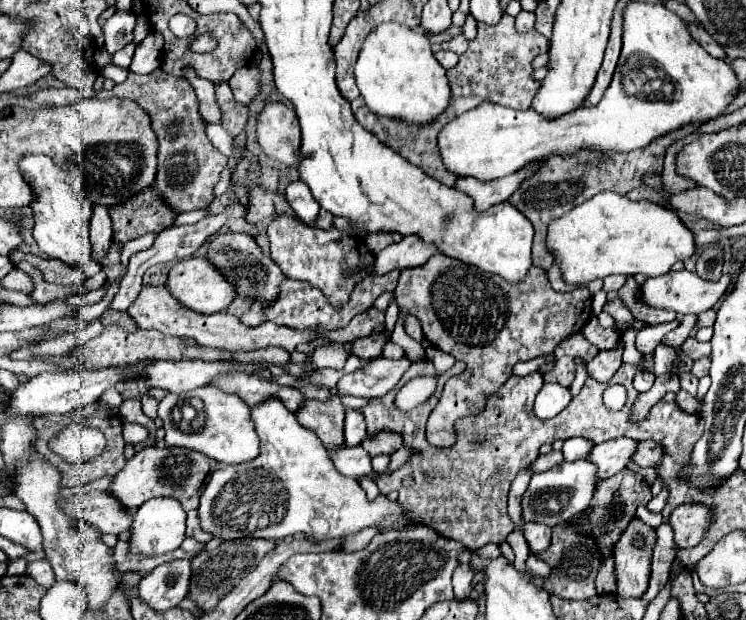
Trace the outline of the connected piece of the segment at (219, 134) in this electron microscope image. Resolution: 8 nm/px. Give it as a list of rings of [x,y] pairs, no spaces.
[[[208,124],[206,130],[208,130],[208,136],[210,136],[210,142],[228,158],[228,164],[234,166],[232,168],[232,172],[234,172],[236,170],[236,160],[232,158],[232,136],[220,124]]]

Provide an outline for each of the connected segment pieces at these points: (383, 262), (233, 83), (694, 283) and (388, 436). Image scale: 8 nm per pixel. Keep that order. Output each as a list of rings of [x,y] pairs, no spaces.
[[[416,234],[404,236],[398,244],[390,244],[384,250],[380,250],[374,258],[374,274],[386,274],[394,268],[412,268],[422,266],[428,262],[430,256],[440,252],[434,244],[428,244],[424,240],[418,240]]]
[[[248,64],[244,68],[238,68],[234,72],[234,76],[228,80],[228,84],[232,88],[234,100],[240,102],[240,104],[248,104],[258,94],[258,88],[260,88],[258,66],[256,64]]]
[[[678,270],[678,272],[668,272],[666,276],[658,278],[648,278],[644,284],[640,284],[640,302],[650,306],[650,308],[662,308],[662,310],[674,310],[680,316],[686,314],[700,314],[708,308],[712,308],[728,290],[730,286],[730,276],[724,274],[718,282],[702,280],[696,272],[690,270]]]
[[[382,430],[382,432],[378,432],[378,434],[366,436],[366,440],[362,442],[362,448],[364,448],[370,456],[394,454],[400,446],[402,446],[402,436],[400,436],[398,432],[392,432],[392,430]]]

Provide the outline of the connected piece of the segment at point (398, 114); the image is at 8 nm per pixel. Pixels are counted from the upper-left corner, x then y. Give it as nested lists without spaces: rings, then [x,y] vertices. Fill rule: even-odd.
[[[380,24],[370,32],[360,50],[354,74],[366,106],[376,116],[396,118],[412,126],[426,126],[444,114],[450,104],[446,68],[434,58],[426,34],[402,24]]]

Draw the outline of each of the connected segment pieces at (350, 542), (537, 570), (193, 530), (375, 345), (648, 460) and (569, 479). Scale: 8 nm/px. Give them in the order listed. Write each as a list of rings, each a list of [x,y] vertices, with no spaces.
[[[374,526],[364,528],[364,530],[356,532],[356,534],[350,534],[350,536],[346,536],[346,540],[342,542],[342,550],[354,550],[354,552],[356,552],[358,548],[366,548],[366,544],[372,540],[374,534],[378,534],[378,528],[374,528]]]
[[[530,554],[528,557],[526,561],[526,570],[542,578],[547,577],[551,572],[550,566],[543,560],[540,560],[535,554]]]
[[[190,510],[190,512],[188,512],[188,530],[186,530],[186,536],[188,536],[188,538],[194,538],[194,540],[198,540],[198,542],[202,542],[202,544],[206,544],[206,542],[212,540],[210,534],[204,534],[204,532],[202,532],[202,528],[200,528],[200,524],[198,524],[198,512],[196,512],[196,510]]]
[[[386,332],[380,334],[372,334],[372,336],[364,336],[354,340],[354,348],[352,354],[360,356],[360,358],[378,358],[382,354],[382,348],[390,342],[390,338],[386,336]]]
[[[644,440],[638,446],[638,456],[634,456],[634,462],[638,466],[656,466],[664,458],[662,444],[656,444],[654,440]]]
[[[588,460],[562,462],[542,474],[534,474],[530,486],[522,498],[522,516],[526,522],[542,522],[546,526],[556,526],[564,520],[570,520],[578,512],[586,510],[594,492],[596,492],[596,476],[598,466]]]

